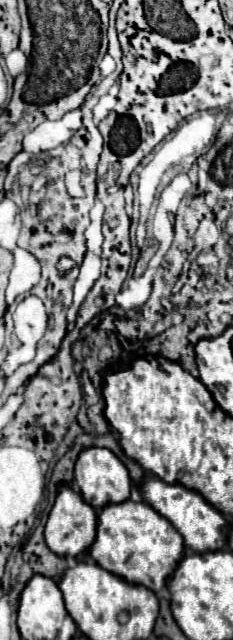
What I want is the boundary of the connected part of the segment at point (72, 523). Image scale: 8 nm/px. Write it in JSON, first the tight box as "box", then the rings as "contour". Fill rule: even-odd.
{"box":[44,485,98,557],"contour":[[[64,485],[64,489],[60,489],[56,503],[54,503],[54,507],[48,515],[48,523],[46,523],[46,529],[44,529],[46,545],[60,557],[76,557],[80,553],[88,553],[90,545],[96,539],[96,523],[98,523],[96,509],[92,505],[88,505],[68,485]]]}

